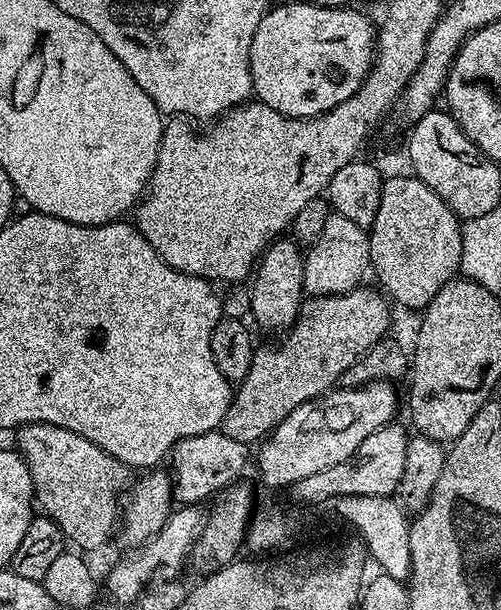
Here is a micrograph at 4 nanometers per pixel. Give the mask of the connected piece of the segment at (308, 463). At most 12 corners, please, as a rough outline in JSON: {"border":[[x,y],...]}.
{"border":[[393,382],[331,389],[257,448],[259,481],[290,489],[395,422]]}

